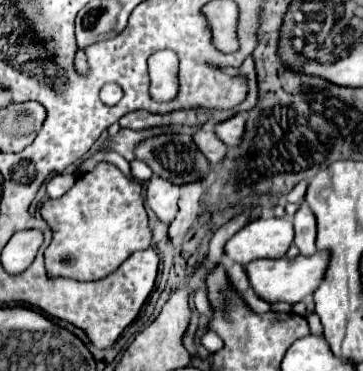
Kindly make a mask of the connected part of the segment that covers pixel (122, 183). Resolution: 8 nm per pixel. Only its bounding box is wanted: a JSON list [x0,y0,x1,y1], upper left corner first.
[41,163,151,281]

